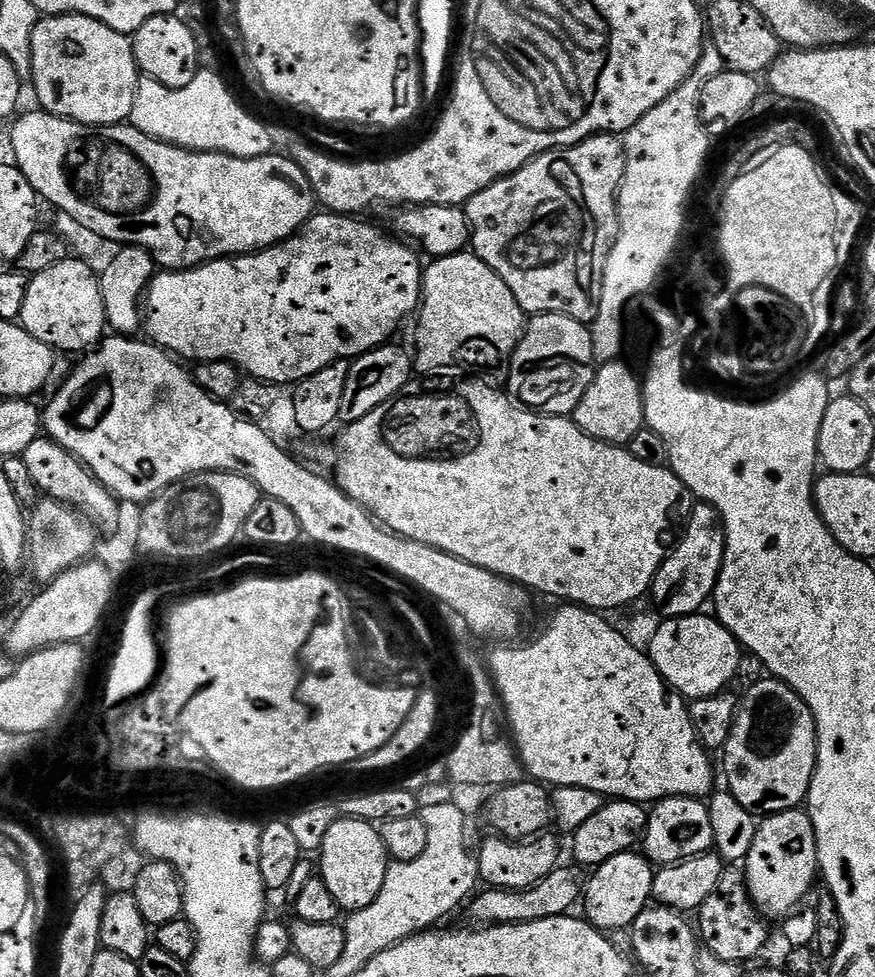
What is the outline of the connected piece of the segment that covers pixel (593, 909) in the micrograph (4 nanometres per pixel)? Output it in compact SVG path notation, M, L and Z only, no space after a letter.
M633 850L623 852L599 865L592 877L587 877L582 893L583 915L588 923L609 934L619 928L631 929L632 924L649 907L652 900L654 865L647 856Z

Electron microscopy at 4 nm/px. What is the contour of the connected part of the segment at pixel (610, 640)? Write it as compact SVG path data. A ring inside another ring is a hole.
M560 606L560 609L557 610L556 613L553 614L552 617L548 620L548 625L544 628L544 633L541 634L537 640L532 640L529 644L524 644L521 648L512 648L516 646L496 646L496 648L492 652L492 657L487 657L486 665L491 672L491 678L493 683L496 686L496 690L499 693L499 703L504 704L504 708L508 711L508 724L512 727L512 736L516 741L514 741L514 747L516 750L516 755L520 759L520 763L522 763L525 773L533 781L543 782L548 786L555 786L556 788L561 788L562 786L582 786L586 790L594 790L595 792L600 792L606 798L615 798L617 800L635 800L638 804L643 804L645 806L651 805L653 802L657 800L665 800L666 798L670 798L671 796L691 796L693 798L708 798L708 795L712 792L712 787L716 784L716 776L718 780L718 772L712 769L712 760L713 757L710 755L707 748L703 748L700 744L700 739L698 738L698 734L694 730L694 726L690 722L690 714L688 713L688 704L686 703L685 697L681 696L679 692L671 689L665 684L662 677L660 677L660 671L653 666L651 660L648 659L645 653L638 651L634 646L627 641L627 638L623 636L620 632L619 627L615 623L613 625L608 618L605 618L601 613L591 609L591 608L581 608L579 606Z

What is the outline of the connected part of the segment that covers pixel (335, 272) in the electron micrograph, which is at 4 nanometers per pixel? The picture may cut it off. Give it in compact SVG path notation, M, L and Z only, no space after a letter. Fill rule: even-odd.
M327 210L321 211L321 213L321 216L320 213L314 214L300 227L299 232L294 233L291 238L284 240L281 244L275 244L272 248L261 248L259 252L249 252L222 260L209 260L206 264L199 264L198 267L187 270L157 271L156 275L149 280L142 301L142 324L146 332L148 328L147 339L158 345L159 348L163 348L165 352L175 354L185 361L228 360L251 379L264 380L267 384L281 386L295 385L301 380L310 378L310 374L318 374L318 370L322 370L334 362L351 361L357 356L366 354L371 348L387 345L391 341L388 339L395 334L396 327L411 312L413 315L420 307L422 263L420 264L419 258L416 257L417 249L409 246L403 239L397 238L395 235L392 235L393 237L383 236L374 225L364 221L367 219Z

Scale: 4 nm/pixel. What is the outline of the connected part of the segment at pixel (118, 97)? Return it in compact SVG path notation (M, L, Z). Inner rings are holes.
M44 16L33 28L33 34L30 38L31 53L33 54L32 75L30 84L36 91L36 100L43 111L60 116L64 120L72 120L75 124L86 124L89 126L103 126L106 124L122 124L131 117L132 107L134 106L134 94L139 86L142 73L136 66L136 59L132 53L131 39L125 33L118 30L110 30L110 26L106 26L102 22L98 22L94 18L86 18L85 16Z

